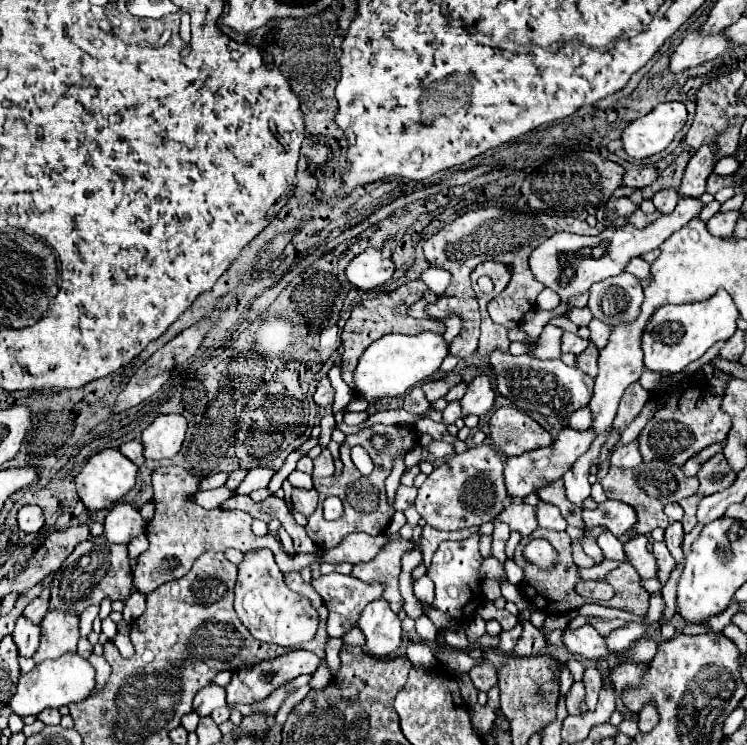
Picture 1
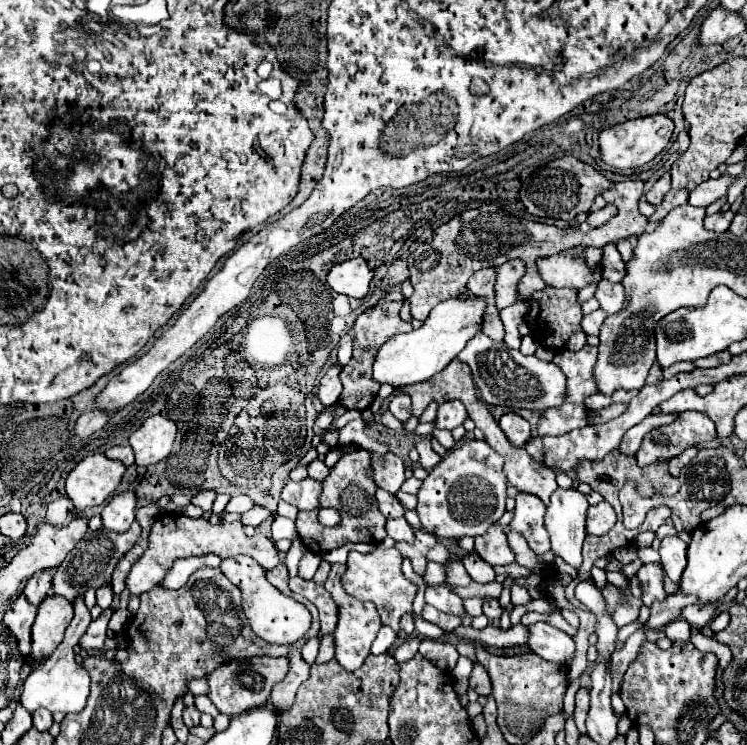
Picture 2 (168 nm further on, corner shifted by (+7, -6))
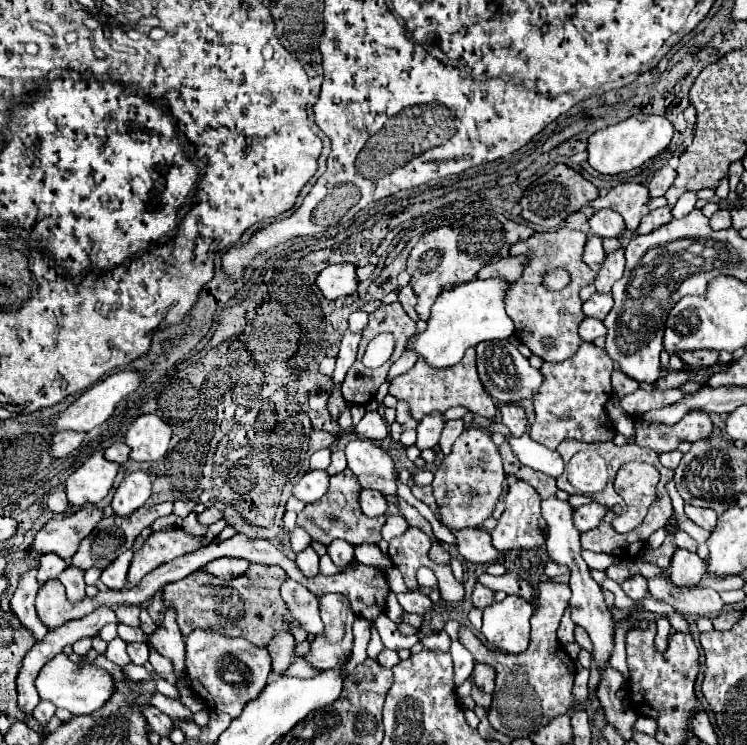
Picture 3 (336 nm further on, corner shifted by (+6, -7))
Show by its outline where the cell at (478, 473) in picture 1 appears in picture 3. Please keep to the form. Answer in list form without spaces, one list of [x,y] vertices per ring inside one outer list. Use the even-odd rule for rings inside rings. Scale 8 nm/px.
[[[466,428],[434,474],[432,490],[440,522],[450,530],[482,526],[482,522],[492,516],[494,506],[502,496],[504,478],[506,474],[502,470],[502,458],[498,446],[490,440],[490,432],[480,428]]]

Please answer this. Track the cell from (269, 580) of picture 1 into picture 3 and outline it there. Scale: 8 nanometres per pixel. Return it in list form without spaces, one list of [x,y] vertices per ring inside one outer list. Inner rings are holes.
[[[218,558],[214,562],[210,562],[208,566],[204,566],[204,570],[208,570],[210,574],[218,576],[218,578],[238,578],[242,574],[246,574],[250,562],[242,560],[242,558]]]

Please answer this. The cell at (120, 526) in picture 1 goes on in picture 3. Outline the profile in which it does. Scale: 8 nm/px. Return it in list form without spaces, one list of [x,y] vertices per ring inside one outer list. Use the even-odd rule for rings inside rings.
[[[138,470],[138,472],[128,474],[120,482],[120,486],[116,488],[116,494],[112,498],[114,514],[124,518],[124,516],[130,516],[134,510],[142,508],[150,496],[150,490],[152,490],[152,484],[150,484],[150,478],[146,472]]]

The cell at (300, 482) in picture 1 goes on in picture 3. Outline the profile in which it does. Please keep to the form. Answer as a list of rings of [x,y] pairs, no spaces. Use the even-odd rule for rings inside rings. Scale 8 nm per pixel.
[[[328,448],[314,452],[314,454],[310,456],[310,470],[314,470],[314,468],[328,468],[328,464],[330,464],[330,454],[332,454],[332,452],[330,452]]]

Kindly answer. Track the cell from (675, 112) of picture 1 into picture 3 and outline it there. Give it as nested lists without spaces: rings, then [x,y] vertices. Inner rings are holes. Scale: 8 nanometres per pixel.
[[[646,114],[630,116],[624,122],[594,132],[588,138],[588,154],[590,154],[588,164],[602,174],[628,172],[642,166],[646,160],[658,156],[670,144],[672,136],[674,136],[674,128],[662,116],[646,116]]]

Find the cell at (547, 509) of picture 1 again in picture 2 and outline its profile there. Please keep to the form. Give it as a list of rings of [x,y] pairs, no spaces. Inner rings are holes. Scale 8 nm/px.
[[[517,493],[513,521],[509,523],[509,529],[523,535],[527,545],[537,555],[549,551],[549,535],[545,533],[543,515],[545,515],[545,505],[539,501],[539,497],[531,493]]]

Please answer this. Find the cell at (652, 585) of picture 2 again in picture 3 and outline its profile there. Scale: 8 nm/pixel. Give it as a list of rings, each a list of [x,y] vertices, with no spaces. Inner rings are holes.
[[[632,576],[622,584],[622,590],[632,598],[632,600],[642,600],[648,594],[648,580],[644,576]]]

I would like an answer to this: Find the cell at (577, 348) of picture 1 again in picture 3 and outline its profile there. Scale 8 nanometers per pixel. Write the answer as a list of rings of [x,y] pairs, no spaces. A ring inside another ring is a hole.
[[[584,318],[584,322],[582,322],[580,328],[578,328],[578,334],[580,334],[580,338],[582,338],[584,342],[592,342],[592,340],[598,338],[598,336],[606,336],[606,328],[604,328],[604,324],[602,324],[600,320],[596,320],[596,318]]]

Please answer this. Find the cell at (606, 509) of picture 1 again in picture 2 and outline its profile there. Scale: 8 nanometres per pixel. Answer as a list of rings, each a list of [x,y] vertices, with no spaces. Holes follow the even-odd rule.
[[[607,501],[587,509],[587,533],[605,535],[615,523],[615,511]]]

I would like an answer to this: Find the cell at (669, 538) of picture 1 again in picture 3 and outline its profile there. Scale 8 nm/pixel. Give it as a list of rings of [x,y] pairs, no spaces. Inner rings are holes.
[[[678,548],[672,556],[670,564],[670,578],[676,586],[694,586],[704,576],[706,564],[696,552],[688,552]]]

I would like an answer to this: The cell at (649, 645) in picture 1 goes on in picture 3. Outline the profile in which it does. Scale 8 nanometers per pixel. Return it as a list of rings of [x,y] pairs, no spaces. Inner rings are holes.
[[[650,578],[648,588],[656,600],[670,604],[676,612],[686,616],[716,618],[724,608],[720,594],[712,588],[680,590],[680,588],[674,588],[670,582],[666,582],[666,578]]]

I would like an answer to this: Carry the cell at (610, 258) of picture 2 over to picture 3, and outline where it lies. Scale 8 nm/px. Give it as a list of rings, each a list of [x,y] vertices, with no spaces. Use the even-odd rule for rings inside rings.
[[[598,236],[588,238],[586,250],[584,250],[584,262],[586,262],[594,272],[598,272],[598,270],[602,268],[602,258],[606,258],[606,250],[604,250],[604,246],[602,246],[602,238],[598,238]]]

